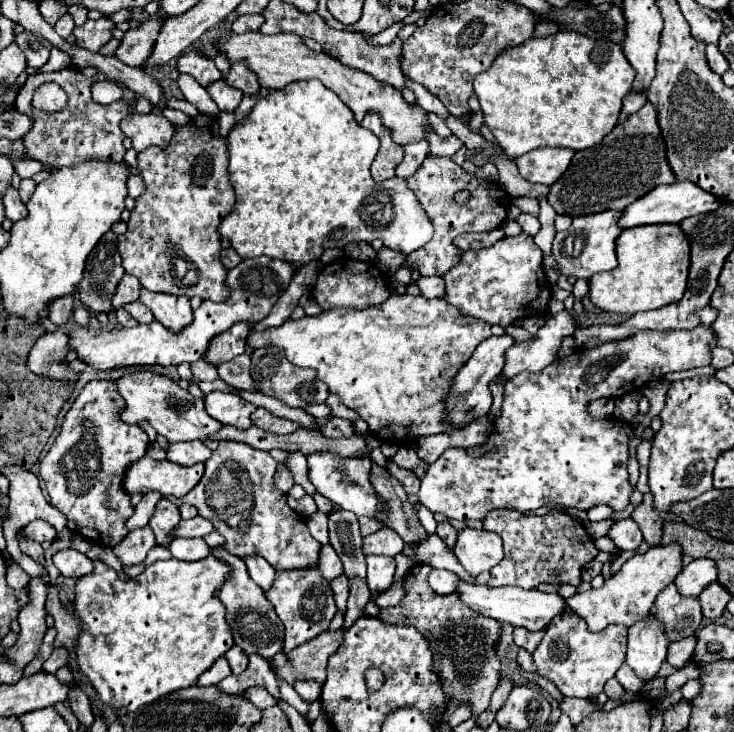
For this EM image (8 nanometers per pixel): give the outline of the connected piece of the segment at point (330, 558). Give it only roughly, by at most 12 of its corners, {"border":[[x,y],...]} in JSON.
{"border":[[329,544],[319,553],[319,570],[325,580],[343,574],[341,559]]}

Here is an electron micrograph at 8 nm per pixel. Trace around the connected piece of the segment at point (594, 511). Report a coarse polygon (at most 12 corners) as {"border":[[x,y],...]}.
{"border":[[605,504],[587,510],[591,522],[613,516],[613,510]]}

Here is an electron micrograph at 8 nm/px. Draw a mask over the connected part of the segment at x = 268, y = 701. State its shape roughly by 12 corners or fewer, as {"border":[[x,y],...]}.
{"border":[[263,688],[247,690],[249,698],[261,710],[277,704]]}

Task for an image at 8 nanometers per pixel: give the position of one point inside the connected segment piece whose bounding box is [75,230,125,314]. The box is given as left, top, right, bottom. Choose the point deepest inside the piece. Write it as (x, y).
(103, 270)

